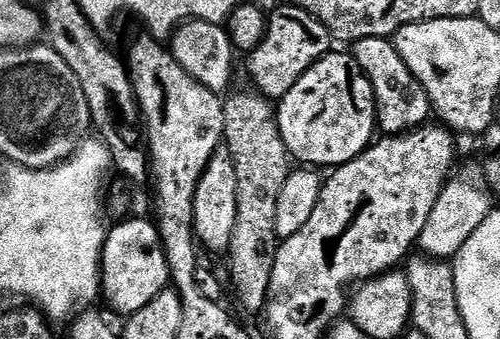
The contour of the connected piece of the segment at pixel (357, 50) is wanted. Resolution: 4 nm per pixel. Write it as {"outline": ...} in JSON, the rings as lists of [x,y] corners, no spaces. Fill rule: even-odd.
{"outline":[[[368,37],[352,42],[351,56],[357,60],[373,88],[373,98],[377,104],[377,129],[382,134],[408,133],[410,129],[424,126],[430,120],[431,106],[427,91],[423,91],[421,84],[413,78],[390,38]]]}

